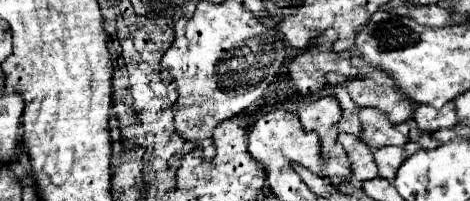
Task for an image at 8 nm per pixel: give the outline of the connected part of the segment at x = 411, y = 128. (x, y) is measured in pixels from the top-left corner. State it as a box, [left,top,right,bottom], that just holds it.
[396,120,422,142]

